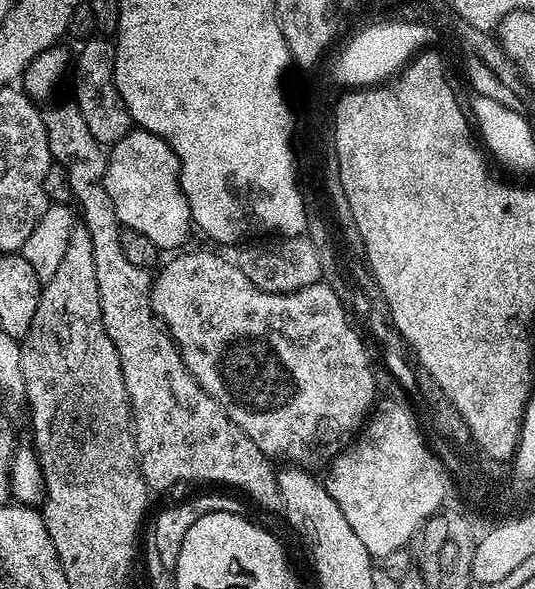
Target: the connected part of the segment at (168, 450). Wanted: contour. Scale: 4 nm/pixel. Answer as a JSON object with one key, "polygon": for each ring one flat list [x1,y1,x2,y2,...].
{"polygon":[[74,101,54,103,47,105,52,107,44,106,41,111,45,133,49,137,49,153,58,166,66,169,74,202,79,202,83,210,82,222,93,241,93,265,97,269,101,317,105,333,113,341,121,361,121,373,125,377,125,389,131,402,131,422,135,429,139,468,144,481,152,492,167,491,174,483,224,483,227,487,244,491,265,510,282,512,283,498,277,485,276,468,271,468,272,460,263,455,257,445,253,445,249,436,228,417,227,410,213,396,205,393,193,373,189,373,175,338,151,308,152,272,137,269,137,265,132,265,129,257,125,257,125,249,121,249,121,224,103,180,108,161,104,148,93,137,93,133,89,133,89,125,85,125,85,117,81,117,81,109]]}

